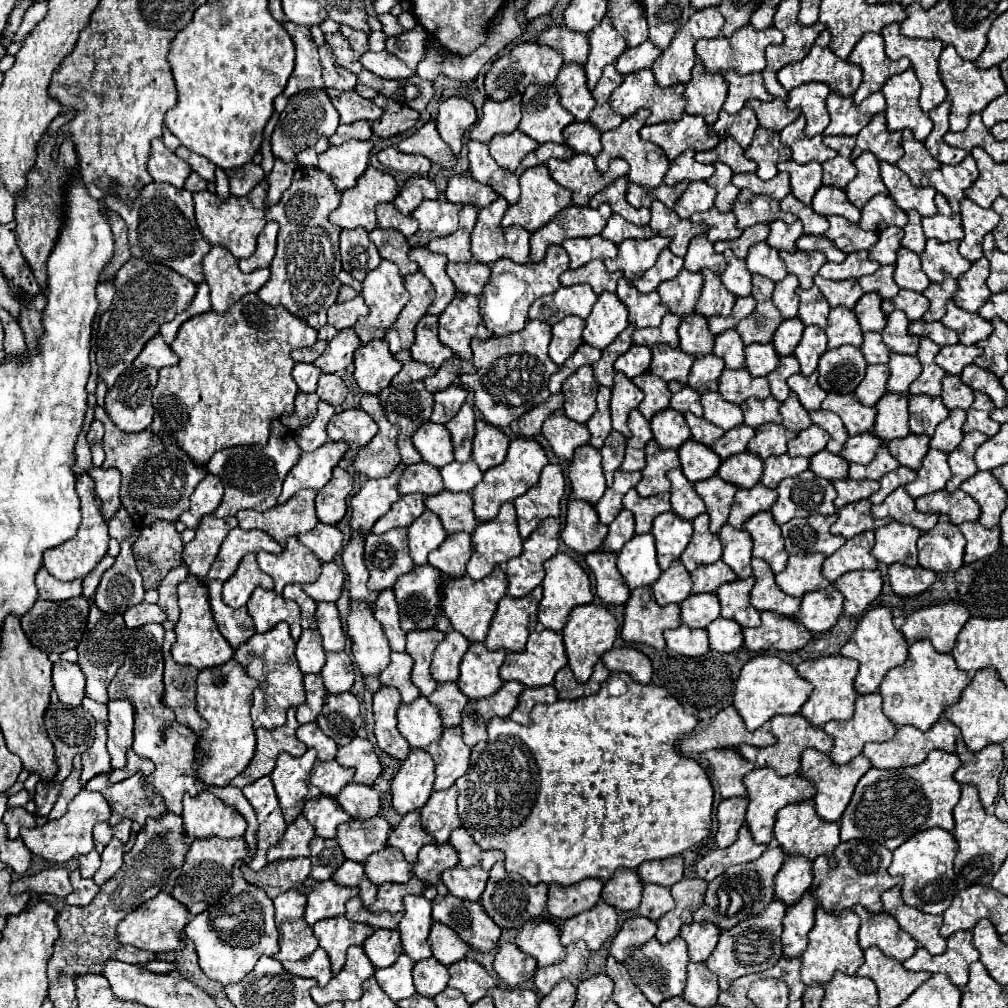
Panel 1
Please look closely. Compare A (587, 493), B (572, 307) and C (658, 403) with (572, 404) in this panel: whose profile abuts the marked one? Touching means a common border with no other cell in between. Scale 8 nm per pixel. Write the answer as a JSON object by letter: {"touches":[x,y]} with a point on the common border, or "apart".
{"A":"apart","B":"apart","C":"apart"}

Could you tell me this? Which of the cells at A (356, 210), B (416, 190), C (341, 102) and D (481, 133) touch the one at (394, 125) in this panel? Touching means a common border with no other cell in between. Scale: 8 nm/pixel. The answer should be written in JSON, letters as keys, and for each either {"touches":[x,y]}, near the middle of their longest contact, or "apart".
{"A":"apart","B":"apart","C":{"touches":[379,107]},"D":"apart"}

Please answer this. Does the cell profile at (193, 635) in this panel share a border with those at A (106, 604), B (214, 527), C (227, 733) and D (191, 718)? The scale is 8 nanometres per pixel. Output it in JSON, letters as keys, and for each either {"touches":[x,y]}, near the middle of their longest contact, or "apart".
{"A":"apart","B":{"touches":[196,576]},"C":{"touches":[217,666]},"D":{"touches":[173,658]}}

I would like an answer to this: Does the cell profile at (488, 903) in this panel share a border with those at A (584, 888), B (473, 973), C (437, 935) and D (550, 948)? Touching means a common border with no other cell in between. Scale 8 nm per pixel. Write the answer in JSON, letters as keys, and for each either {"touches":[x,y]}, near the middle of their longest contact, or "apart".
{"A":{"touches":[547,896]},"B":"apart","C":"apart","D":{"touches":[528,921]}}

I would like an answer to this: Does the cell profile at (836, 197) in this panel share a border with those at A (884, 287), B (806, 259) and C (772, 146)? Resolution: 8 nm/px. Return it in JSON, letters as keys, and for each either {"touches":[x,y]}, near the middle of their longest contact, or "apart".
{"A":"apart","B":"apart","C":"apart"}

